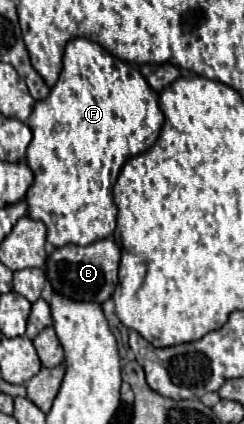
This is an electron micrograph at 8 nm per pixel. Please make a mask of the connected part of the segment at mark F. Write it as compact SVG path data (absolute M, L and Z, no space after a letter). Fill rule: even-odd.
M74 38L66 44L66 50L64 50L64 58L62 58L62 72L60 72L60 78L58 82L50 88L50 94L44 98L44 100L38 100L28 122L26 122L32 130L32 142L26 150L26 164L32 168L34 172L34 182L32 186L28 188L26 192L26 202L28 202L28 216L34 218L34 220L40 220L46 224L46 240L50 244L54 244L56 248L58 246L64 246L64 244L78 244L78 246L88 246L90 242L96 242L96 240L102 240L106 236L110 236L116 228L116 204L112 200L112 186L120 174L120 168L124 166L126 160L130 160L132 156L140 154L140 152L146 152L154 142L156 138L160 136L160 130L164 126L164 114L158 106L158 94L154 90L150 90L148 82L142 78L142 74L132 68L128 62L122 62L118 58L114 58L110 52L106 52L102 46L98 46L96 42L92 40L86 40L86 38Z

